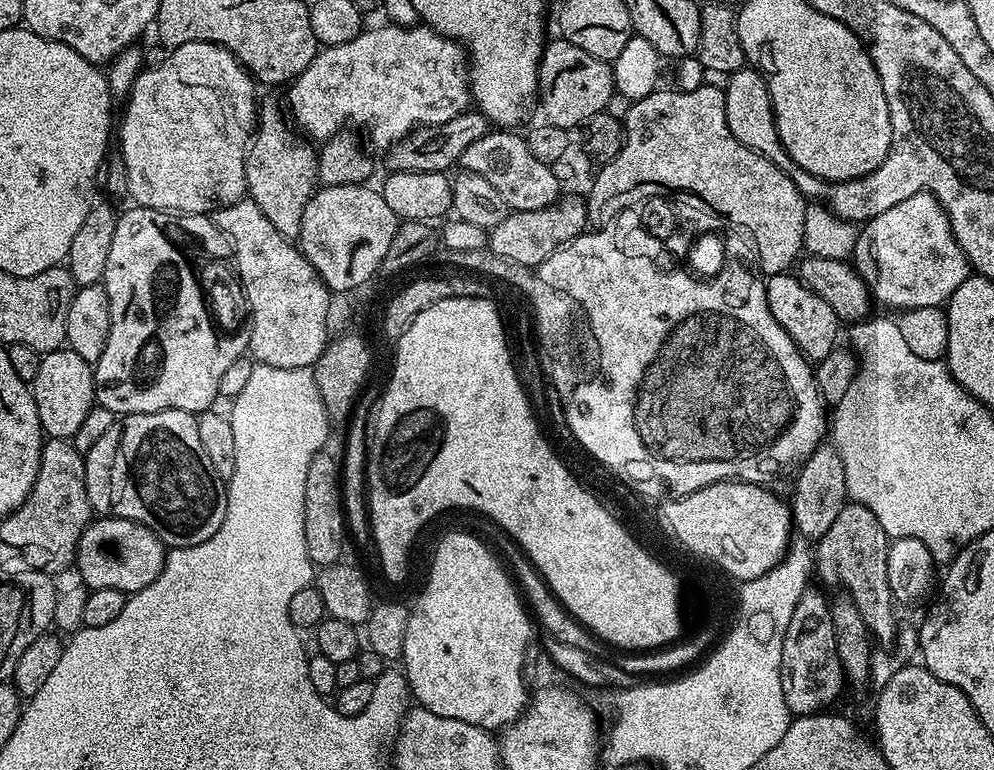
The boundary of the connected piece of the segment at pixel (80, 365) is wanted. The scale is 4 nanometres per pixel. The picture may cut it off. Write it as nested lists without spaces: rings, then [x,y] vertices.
[[[67,346],[41,355],[38,375],[31,380],[30,387],[34,402],[38,406],[40,428],[45,437],[53,440],[71,440],[74,434],[78,434],[86,414],[90,414],[96,404],[96,377],[93,365],[88,364],[86,358],[74,354],[74,350]]]

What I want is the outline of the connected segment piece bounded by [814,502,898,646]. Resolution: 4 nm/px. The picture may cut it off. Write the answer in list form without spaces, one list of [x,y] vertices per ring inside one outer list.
[[[845,503],[844,509],[834,518],[830,530],[814,544],[814,572],[824,584],[840,584],[848,592],[865,625],[881,645],[888,646],[896,637],[898,619],[892,613],[894,599],[887,578],[887,552],[890,537],[882,530],[882,522],[874,518],[867,503]]]

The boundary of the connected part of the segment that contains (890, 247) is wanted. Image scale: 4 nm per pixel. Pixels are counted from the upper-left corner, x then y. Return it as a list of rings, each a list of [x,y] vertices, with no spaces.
[[[928,192],[914,194],[906,198],[906,202],[898,202],[898,206],[890,206],[890,210],[867,221],[859,229],[850,260],[857,274],[868,284],[869,293],[879,303],[881,300],[886,307],[897,310],[947,305],[954,290],[958,290],[958,286],[962,286],[964,279],[970,275],[968,259],[954,238],[944,207]]]

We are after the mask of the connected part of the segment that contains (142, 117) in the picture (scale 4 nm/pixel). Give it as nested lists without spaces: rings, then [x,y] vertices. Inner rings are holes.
[[[191,40],[182,46],[169,51],[166,62],[162,66],[144,68],[128,92],[124,108],[124,121],[119,121],[120,143],[118,149],[126,162],[128,196],[139,207],[154,208],[181,215],[207,215],[220,208],[230,206],[234,202],[245,199],[246,196],[246,166],[244,159],[248,153],[248,145],[254,135],[254,129],[258,123],[258,99],[256,100],[256,88],[253,77],[247,68],[225,48],[218,44],[211,44],[205,40]]]

